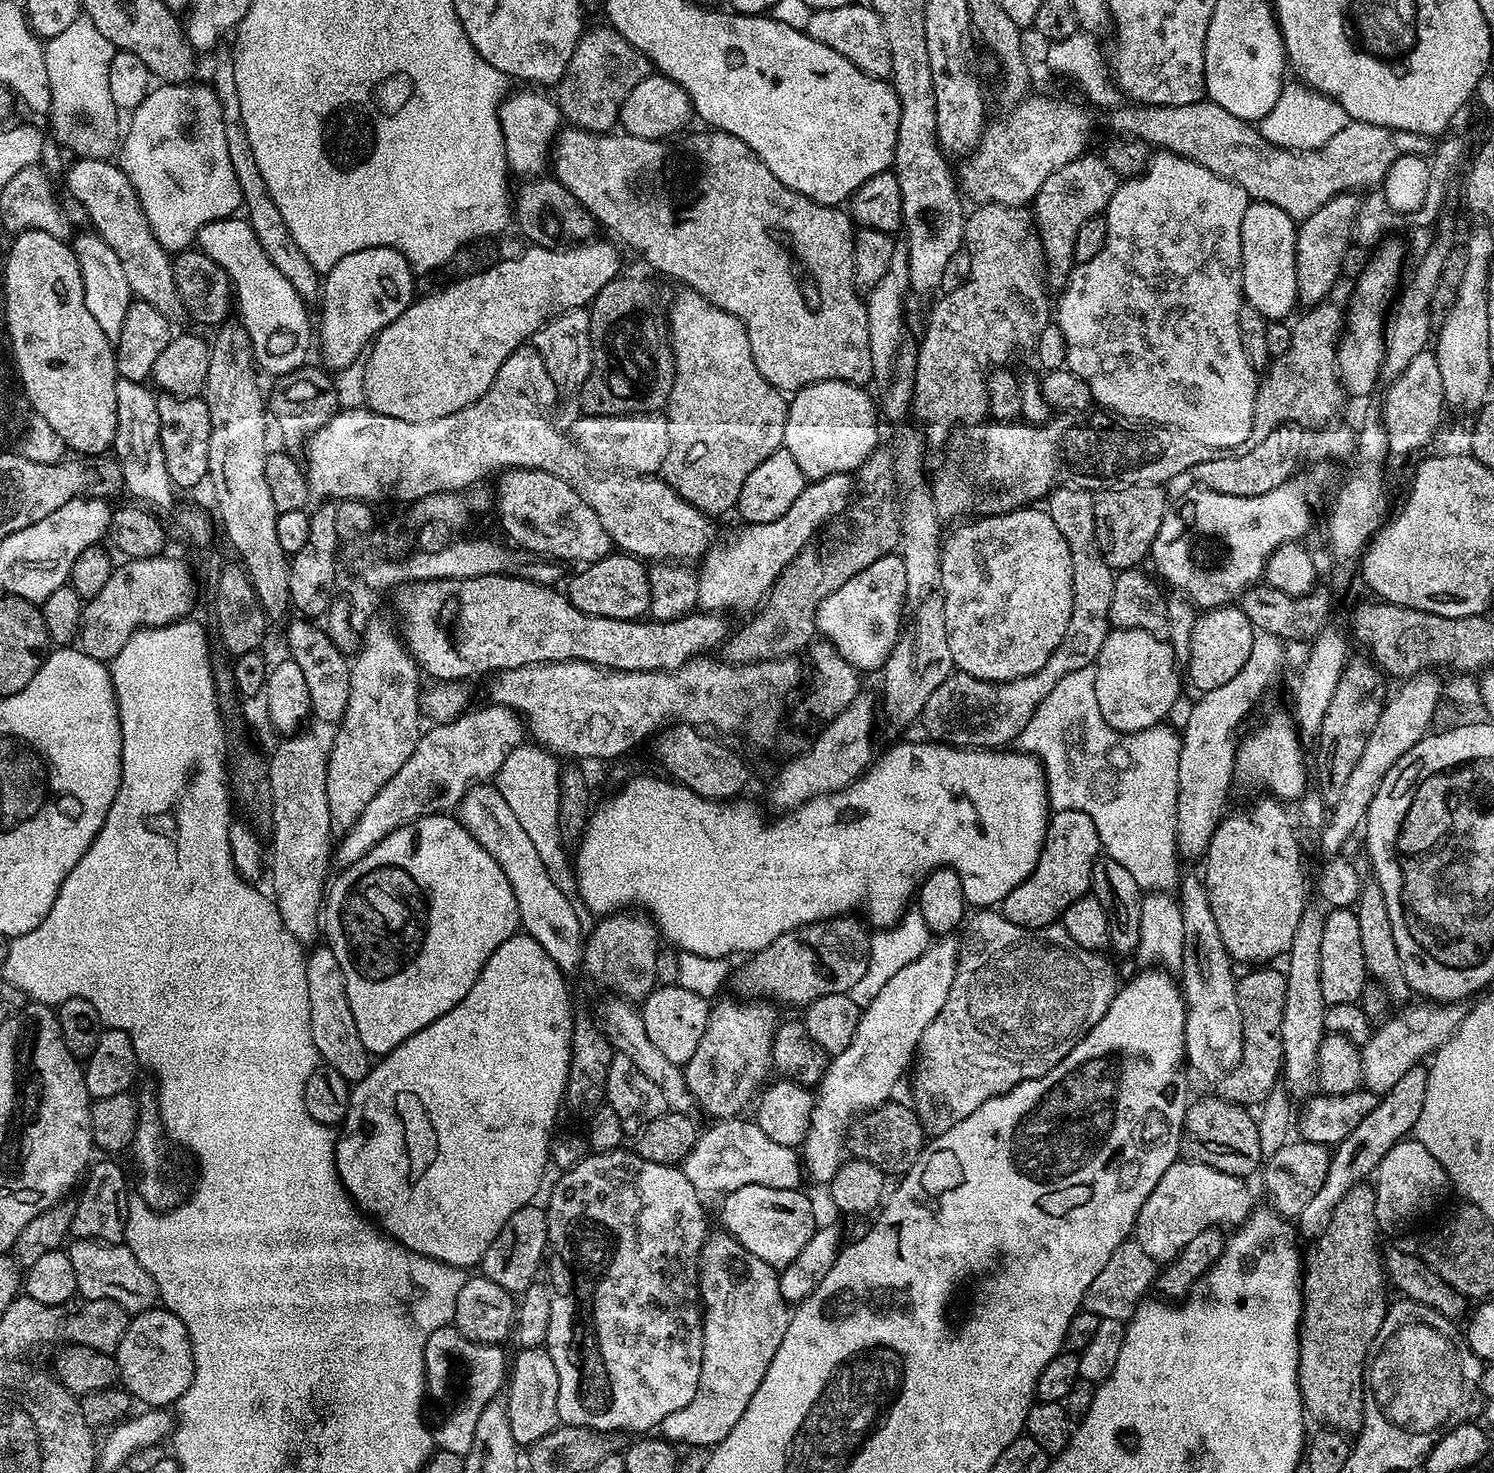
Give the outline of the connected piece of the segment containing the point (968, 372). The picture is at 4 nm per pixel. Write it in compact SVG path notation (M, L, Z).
M996 202L981 203L977 205L965 219L964 250L968 252L968 280L952 290L948 291L940 301L932 308L928 316L928 329L924 332L924 341L920 344L920 354L916 358L916 382L911 387L910 412L917 421L936 422L941 420L944 424L952 424L955 420L966 420L962 422L979 422L982 418L983 396L984 396L984 369L986 368L986 352L996 352L998 342L1000 344L1016 344L1021 347L1031 345L1040 339L1042 330L1050 322L1050 304L1048 308L1049 285L1046 283L1046 267L1043 246L1040 242L1040 235L1036 229L1036 222L1033 220L1033 213L1027 207L1012 207L1010 205L998 204Z

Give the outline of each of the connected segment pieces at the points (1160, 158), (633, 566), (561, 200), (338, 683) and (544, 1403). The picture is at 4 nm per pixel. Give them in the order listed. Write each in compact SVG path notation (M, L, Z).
M1156 150L1148 157L1148 162L1145 164L1143 171L1139 175L1129 176L1123 182L1117 183L1116 192L1109 198L1106 209L1106 219L1108 221L1108 237L1102 246L1102 250L1098 250L1098 254L1094 254L1094 258L1089 260L1081 260L1073 267L1071 275L1067 280L1067 284L1063 286L1059 293L1060 305L1055 305L1054 320L1059 324L1062 334L1064 335L1064 347L1066 349L1066 364L1072 369L1072 372L1078 374L1090 386L1092 391L1092 399L1097 405L1105 404L1106 407L1112 408L1113 413L1119 414L1125 418L1135 418L1140 422L1151 422L1156 426L1171 426L1173 429L1185 428L1197 441L1201 440L1204 444L1209 444L1212 448L1224 448L1220 450L1236 450L1241 446L1249 443L1248 435L1252 432L1252 424L1257 423L1256 419L1256 385L1258 383L1257 369L1250 366L1250 358L1246 354L1246 350L1242 348L1242 334L1238 334L1238 318L1240 317L1240 308L1246 303L1244 299L1244 283L1242 282L1242 274L1240 273L1240 263L1242 262L1242 214L1246 214L1250 203L1249 196L1244 192L1243 187L1236 184L1234 181L1220 177L1216 173L1212 173L1206 166L1200 165L1194 160L1188 160L1177 153L1167 150Z
M609 554L581 567L577 576L567 577L568 601L588 616L601 616L615 620L639 620L651 609L652 587L648 581L649 569L638 556Z
M528 178L523 181L524 185L514 192L514 224L520 227L522 235L536 246L552 246L557 243L556 236L565 236L568 242L583 242L593 235L594 221L591 214L562 186L555 178Z
M295 618L286 628L287 655L298 664L306 678L310 694L311 715L317 716L324 724L339 725L344 717L346 702L350 698L350 660L337 647L327 633L304 618Z
M521 1347L517 1352L506 1380L510 1434L514 1434L517 1445L531 1446L558 1426L558 1370L554 1370L554 1358L550 1358L547 1347Z

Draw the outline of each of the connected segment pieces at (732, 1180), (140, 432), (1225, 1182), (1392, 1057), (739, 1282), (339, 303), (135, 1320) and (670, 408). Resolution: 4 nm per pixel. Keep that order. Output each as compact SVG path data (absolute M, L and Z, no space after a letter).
M724 1118L713 1128L699 1133L696 1145L686 1154L682 1167L686 1178L701 1194L720 1192L727 1194L742 1186L774 1186L775 1188L800 1188L802 1156L795 1148L782 1146L774 1138L766 1138L751 1119Z
M118 378L115 384L115 436L112 439L112 452L121 470L123 487L139 503L145 504L153 511L163 512L174 504L176 494L169 471L166 470L165 452L162 450L161 422L158 417L158 406L155 393L146 388L141 381Z
M1177 1158L1170 1170L1162 1174L1150 1198L1142 1202L1142 1210L1136 1219L1134 1238L1138 1246L1142 1246L1142 1250L1146 1250L1146 1254L1157 1262L1171 1260L1183 1244L1202 1234L1202 1230L1224 1224L1239 1226L1254 1211L1247 1179L1231 1176L1196 1158L1184 1159Z
M1412 1002L1407 1006L1401 1007L1399 1011L1388 1017L1385 1024L1379 1025L1373 1031L1370 1039L1362 1045L1360 1057L1362 1058L1362 1074L1364 1075L1362 1081L1363 1087L1367 1091L1377 1094L1388 1092L1390 1086L1394 1086L1394 1082L1398 1082L1398 1078L1402 1078L1402 1074L1406 1074L1406 1070L1410 1070L1415 1064L1427 1061L1429 1057L1456 1033L1460 1023L1464 1021L1465 1013L1465 1005L1460 1002L1454 1004Z
M713 1231L705 1239L704 1248L700 1251L700 1299L703 1304L704 1345L702 1346L702 1374L698 1378L698 1390L682 1410L674 1410L674 1414L666 1414L658 1425L658 1432L663 1439L688 1448L707 1448L720 1444L734 1426L738 1426L738 1418L746 1414L746 1406L750 1406L750 1398L754 1398L754 1390L762 1386L762 1378L766 1378L766 1370L770 1370L770 1362L774 1362L774 1354L778 1354L778 1346L782 1346L782 1338L786 1334L786 1326L790 1319L790 1310L780 1293L780 1277L777 1269L772 1268L762 1258L750 1254L729 1232Z
M367 248L354 254L346 254L342 262L338 262L323 277L322 299L320 304L320 352L324 355L323 363L332 370L348 370L356 359L376 339L381 330L390 326L414 302L412 291L415 290L414 273L408 259L397 248Z
M163 1306L145 1308L143 1312L135 1313L129 1319L128 1328L122 1334L120 1345L116 1347L114 1359L119 1383L127 1389L131 1397L139 1403L141 1400L144 1403L141 1405L144 1406L164 1408L175 1405L182 1398L182 1394L190 1390L190 1382L194 1378L194 1354L190 1346L190 1334L183 1322Z
M691 290L680 291L684 292L678 293L673 298L672 308L670 304L666 312L668 317L668 331L672 341L672 353L674 354L674 362L676 363L676 373L674 374L674 386L670 390L670 398L666 405L668 429L670 430L670 446L664 459L662 479L682 499L693 504L698 511L707 514L709 517L716 518L719 512L729 511L731 513L735 509L738 498L742 494L742 485L746 482L746 478L750 478L750 473L753 470L758 470L758 466L762 466L762 462L766 462L766 458L770 458L770 454L781 451L784 443L784 435L786 434L786 418L788 417L789 401L786 399L785 393L775 388L770 382L766 382L766 378L762 378L762 374L754 362L754 354L750 350L750 338L748 337L748 331L744 329L743 322L734 314L730 314L726 310L714 306L702 294Z

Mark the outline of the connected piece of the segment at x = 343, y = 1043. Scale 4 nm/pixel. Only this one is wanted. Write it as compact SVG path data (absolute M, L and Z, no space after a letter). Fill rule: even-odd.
M327 946L313 947L307 953L306 990L310 998L310 1034L314 1038L317 1057L323 1063L334 1066L342 1078L349 1082L361 1080L370 1067L370 1053L358 1038L358 1026L354 1026L354 1014L350 1014L350 1002L346 998L346 982L334 950Z

